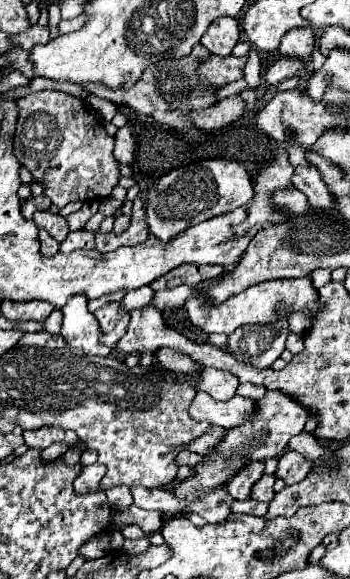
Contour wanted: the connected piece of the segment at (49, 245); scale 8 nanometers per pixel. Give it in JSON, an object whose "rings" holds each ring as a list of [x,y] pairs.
{"rings":[[[38,230],[38,242],[40,242],[40,250],[42,254],[48,254],[48,256],[54,256],[58,252],[58,242],[46,232],[46,230]]]}

